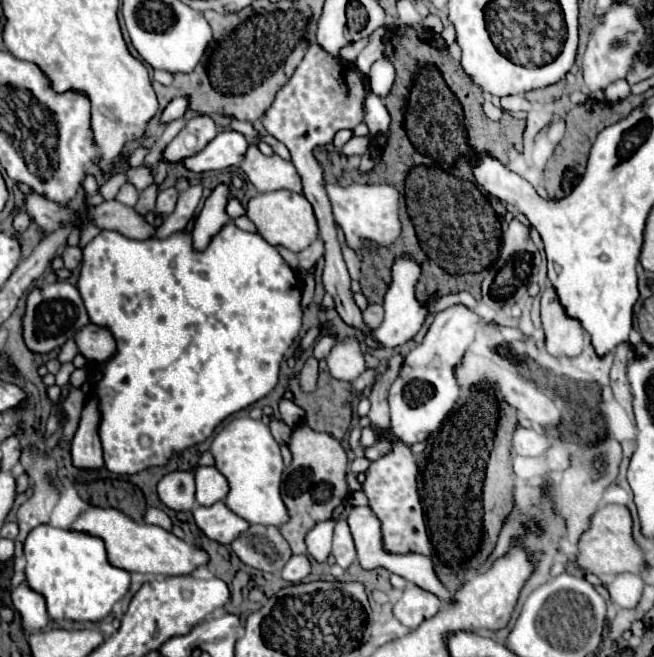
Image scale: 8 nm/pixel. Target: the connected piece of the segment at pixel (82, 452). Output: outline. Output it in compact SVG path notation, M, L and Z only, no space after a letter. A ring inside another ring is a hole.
M88 398L84 408L82 408L80 426L78 426L74 440L72 440L72 446L70 446L72 464L78 470L100 470L100 468L104 468L102 446L100 446L100 438L96 434L98 418L100 418L100 414L96 408L96 400Z

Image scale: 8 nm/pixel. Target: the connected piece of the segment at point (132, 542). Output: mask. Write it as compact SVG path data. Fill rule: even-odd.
M90 506L76 518L76 522L68 526L68 530L86 532L90 536L100 538L106 544L110 564L130 574L140 572L140 574L154 574L154 576L184 576L190 574L196 566L208 562L208 554L204 550L186 544L184 540L176 538L172 532L166 532L160 526L138 524L130 516L114 508Z

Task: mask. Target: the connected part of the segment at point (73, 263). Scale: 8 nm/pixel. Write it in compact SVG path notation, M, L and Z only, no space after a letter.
M66 246L62 250L62 260L66 270L76 270L82 262L82 248L80 246Z

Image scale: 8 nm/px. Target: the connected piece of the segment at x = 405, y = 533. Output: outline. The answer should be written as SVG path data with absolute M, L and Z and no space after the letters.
M372 424L372 430L378 434L378 438L388 438L392 440L392 450L378 458L376 462L370 464L366 470L366 480L362 484L370 508L376 514L376 518L382 522L382 544L386 552L392 554L424 554L432 555L432 543L426 530L426 520L424 520L424 510L418 498L418 488L416 488L416 476L418 476L418 464L414 460L412 450L402 442L396 440L388 430L382 430L380 426Z

